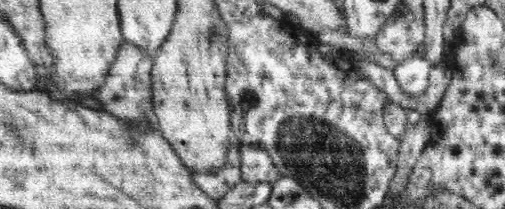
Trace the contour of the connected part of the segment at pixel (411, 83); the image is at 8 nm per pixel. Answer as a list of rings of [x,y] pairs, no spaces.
[[[415,52],[409,59],[398,62],[394,75],[401,90],[409,96],[421,96],[428,89],[429,61],[425,56]]]

